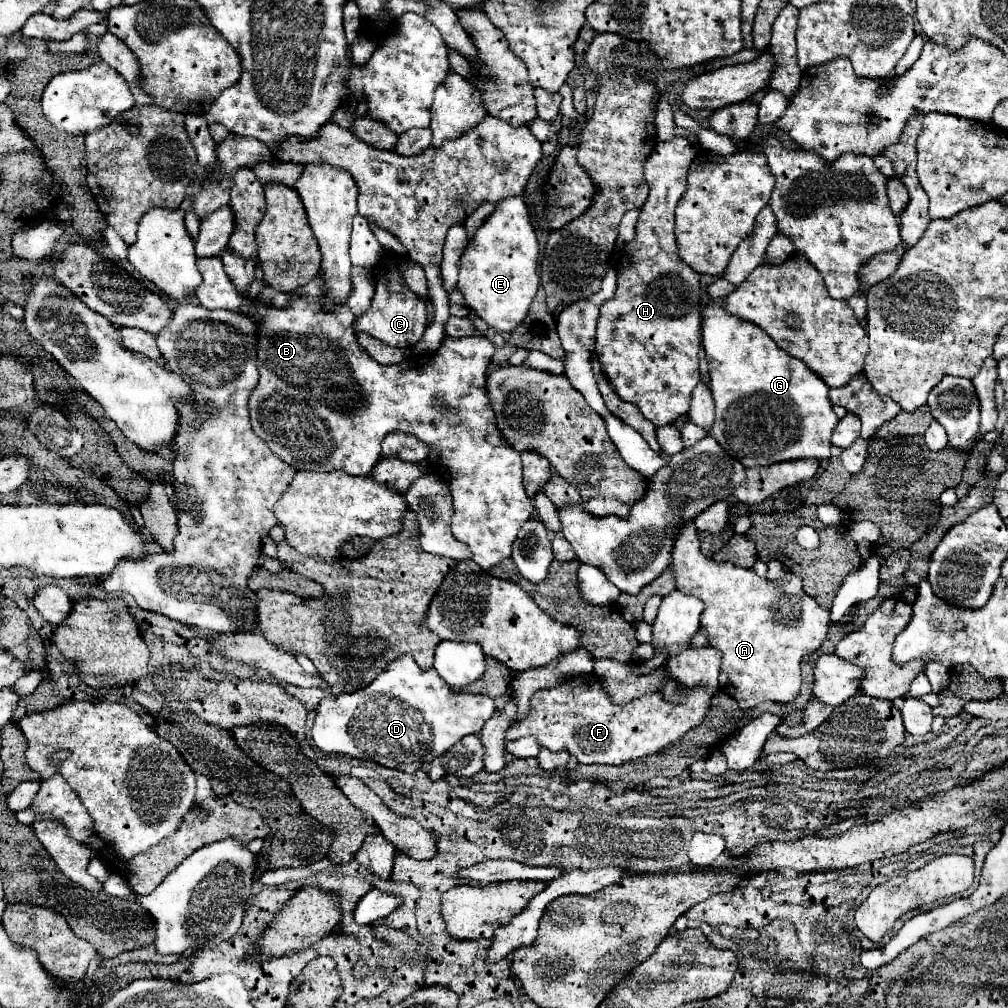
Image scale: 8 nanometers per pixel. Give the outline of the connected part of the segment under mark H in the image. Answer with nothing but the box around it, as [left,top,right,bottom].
[596,136,700,426]

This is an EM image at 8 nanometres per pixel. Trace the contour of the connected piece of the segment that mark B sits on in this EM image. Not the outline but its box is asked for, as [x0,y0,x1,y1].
[248,268,534,570]

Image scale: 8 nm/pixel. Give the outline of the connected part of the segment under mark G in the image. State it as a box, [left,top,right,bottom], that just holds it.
[702,300,838,468]

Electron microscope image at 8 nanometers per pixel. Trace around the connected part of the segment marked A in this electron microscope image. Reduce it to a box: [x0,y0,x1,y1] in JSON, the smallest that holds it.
[672,522,830,710]

